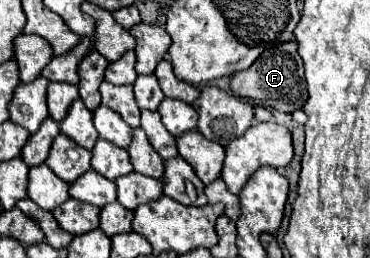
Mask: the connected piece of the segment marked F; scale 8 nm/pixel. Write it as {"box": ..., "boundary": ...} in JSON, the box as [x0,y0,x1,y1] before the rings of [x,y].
{"box":[231,41,307,113],"boundary":[[[287,41],[279,47],[267,49],[263,55],[259,55],[259,59],[249,69],[231,75],[231,91],[237,97],[259,101],[283,113],[293,113],[301,109],[307,101],[307,85],[305,85],[305,75],[303,75],[303,61],[297,53],[297,43]]]}

